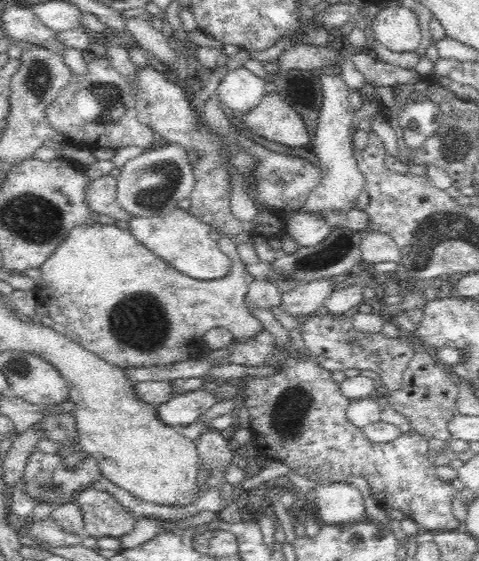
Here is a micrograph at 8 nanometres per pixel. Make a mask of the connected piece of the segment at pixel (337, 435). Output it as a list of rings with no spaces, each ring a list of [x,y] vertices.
[[[279,343],[276,346],[276,353],[274,353],[274,357],[272,357],[270,361],[266,361],[266,363],[264,363],[264,366],[266,367],[278,367],[278,371],[276,371],[276,373],[270,376],[247,375],[242,378],[242,381],[240,381],[242,388],[239,389],[238,395],[243,399],[242,406],[246,407],[246,409],[248,409],[248,413],[250,413],[251,425],[249,429],[255,443],[255,451],[270,458],[271,460],[279,460],[286,463],[289,469],[297,475],[306,476],[308,479],[314,480],[319,484],[344,482],[346,481],[346,477],[350,475],[364,477],[364,479],[367,479],[368,481],[368,487],[370,487],[372,497],[374,500],[378,501],[381,508],[390,508],[401,511],[407,518],[414,521],[414,523],[416,523],[418,528],[422,529],[422,531],[428,530],[432,533],[437,533],[461,529],[462,523],[456,519],[452,512],[452,498],[458,491],[456,491],[450,483],[438,479],[438,476],[435,474],[436,465],[429,456],[427,439],[423,435],[417,434],[414,431],[409,431],[388,443],[372,443],[372,441],[363,434],[363,431],[360,428],[352,425],[352,423],[348,421],[347,407],[349,406],[350,400],[348,400],[348,398],[340,392],[339,383],[332,378],[331,372],[327,371],[324,367],[321,367],[307,351],[306,353],[306,355],[293,353],[293,351],[288,351],[288,347]]]

